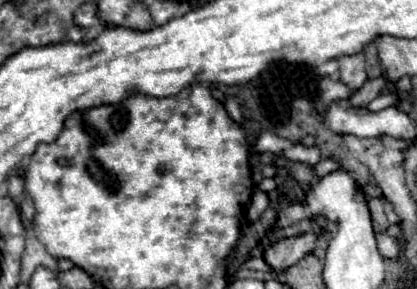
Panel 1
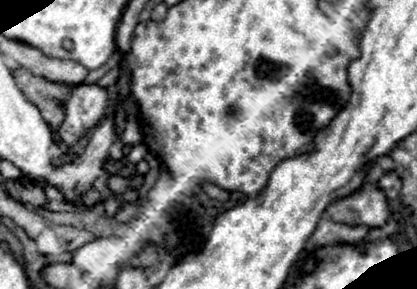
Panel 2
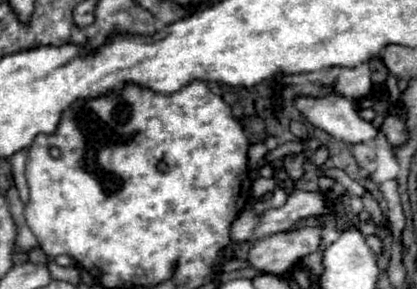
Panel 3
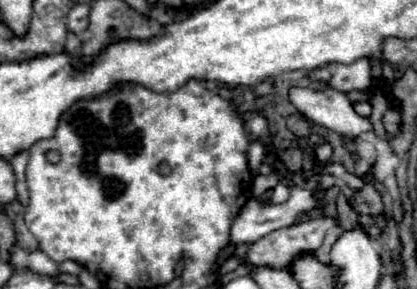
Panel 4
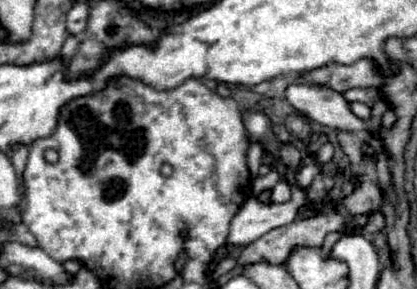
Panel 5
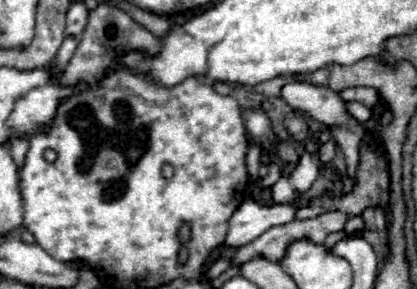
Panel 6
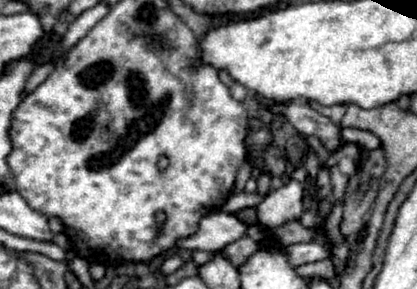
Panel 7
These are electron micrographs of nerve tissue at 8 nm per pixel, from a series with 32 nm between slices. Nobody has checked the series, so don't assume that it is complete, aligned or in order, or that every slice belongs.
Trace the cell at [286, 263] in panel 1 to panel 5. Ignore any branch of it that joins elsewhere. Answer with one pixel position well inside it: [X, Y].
[274, 248]

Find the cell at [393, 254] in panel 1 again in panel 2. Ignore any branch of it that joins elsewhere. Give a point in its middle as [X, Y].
[3, 168]

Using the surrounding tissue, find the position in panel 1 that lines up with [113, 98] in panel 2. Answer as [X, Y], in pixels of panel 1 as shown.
[255, 244]

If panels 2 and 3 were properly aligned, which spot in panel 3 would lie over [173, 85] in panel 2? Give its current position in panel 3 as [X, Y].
[194, 222]

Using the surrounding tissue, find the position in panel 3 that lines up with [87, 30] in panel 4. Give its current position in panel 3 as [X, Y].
[91, 26]

